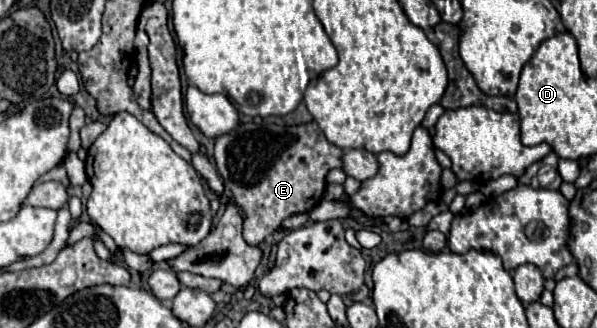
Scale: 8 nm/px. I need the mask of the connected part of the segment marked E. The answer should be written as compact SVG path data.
M315 122L299 124L299 126L255 126L241 124L235 132L223 134L215 140L215 164L219 174L223 176L225 188L231 190L235 202L245 210L247 218L243 222L243 234L249 244L259 244L267 236L275 234L281 222L293 214L311 212L323 198L327 190L327 174L333 168L341 168L343 150L335 144L329 144L325 134Z

